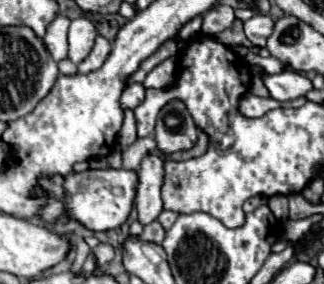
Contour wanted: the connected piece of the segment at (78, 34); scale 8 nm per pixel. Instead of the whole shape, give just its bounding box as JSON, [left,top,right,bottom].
[68,17,98,65]

